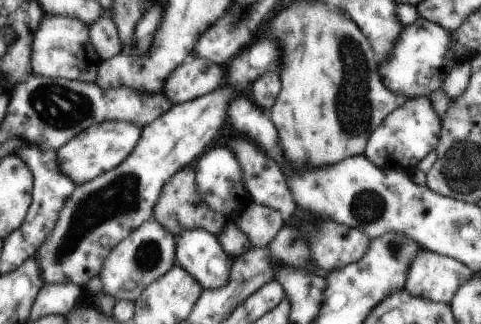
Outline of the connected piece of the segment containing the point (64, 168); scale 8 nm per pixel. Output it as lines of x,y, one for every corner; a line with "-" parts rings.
106,121
89,126
56,150
60,171
71,178
75,185
91,182
92,179
124,162
129,153
135,149
139,135
141,131
133,123

